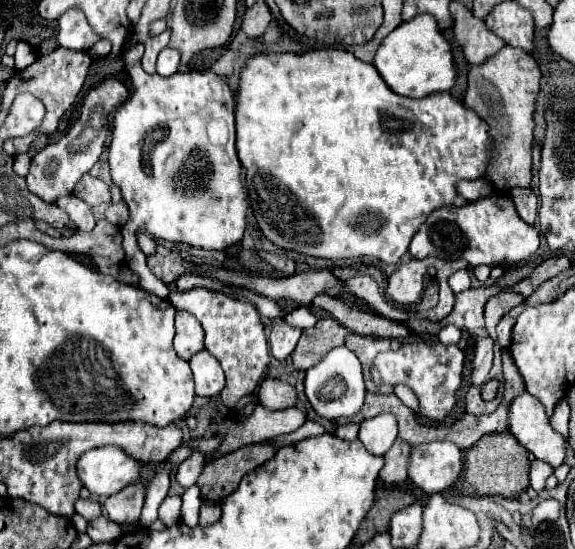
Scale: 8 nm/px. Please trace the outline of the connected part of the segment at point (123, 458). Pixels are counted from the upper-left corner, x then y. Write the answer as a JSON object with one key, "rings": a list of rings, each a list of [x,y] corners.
{"rings":[[[105,446],[81,454],[75,470],[83,488],[87,488],[91,496],[107,498],[137,480],[139,462],[115,446]]]}

